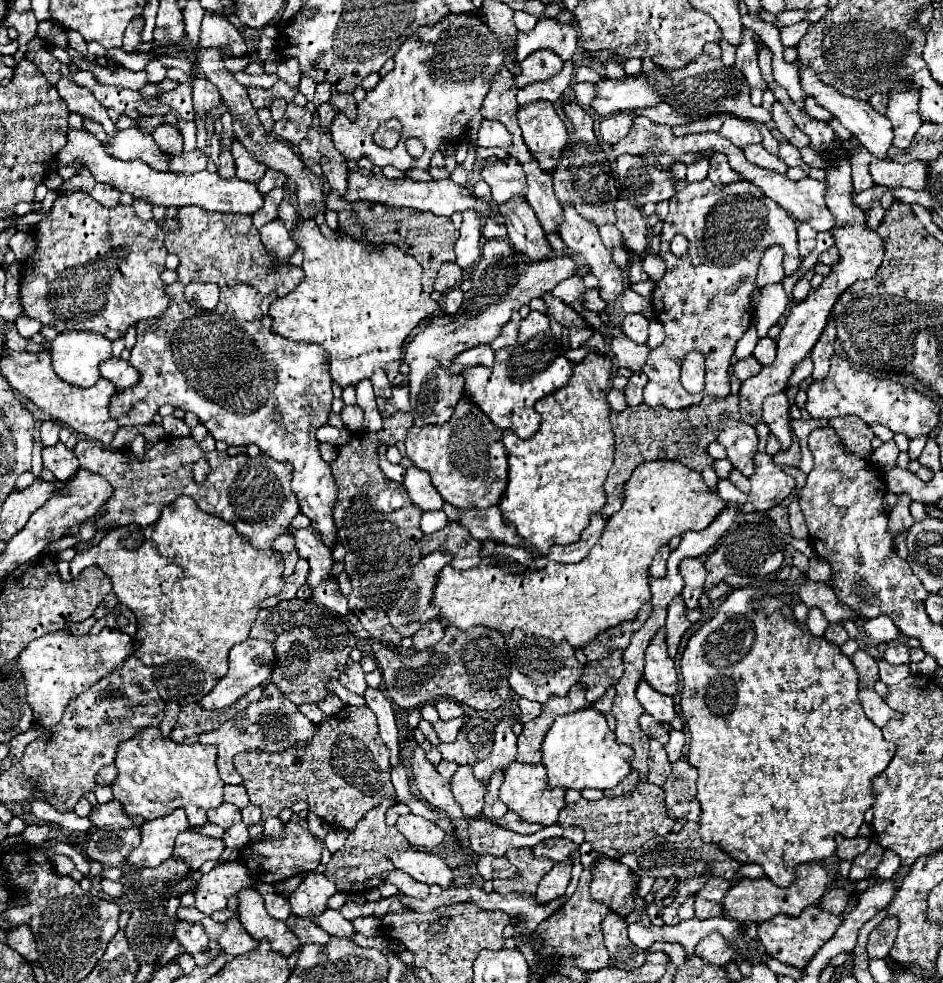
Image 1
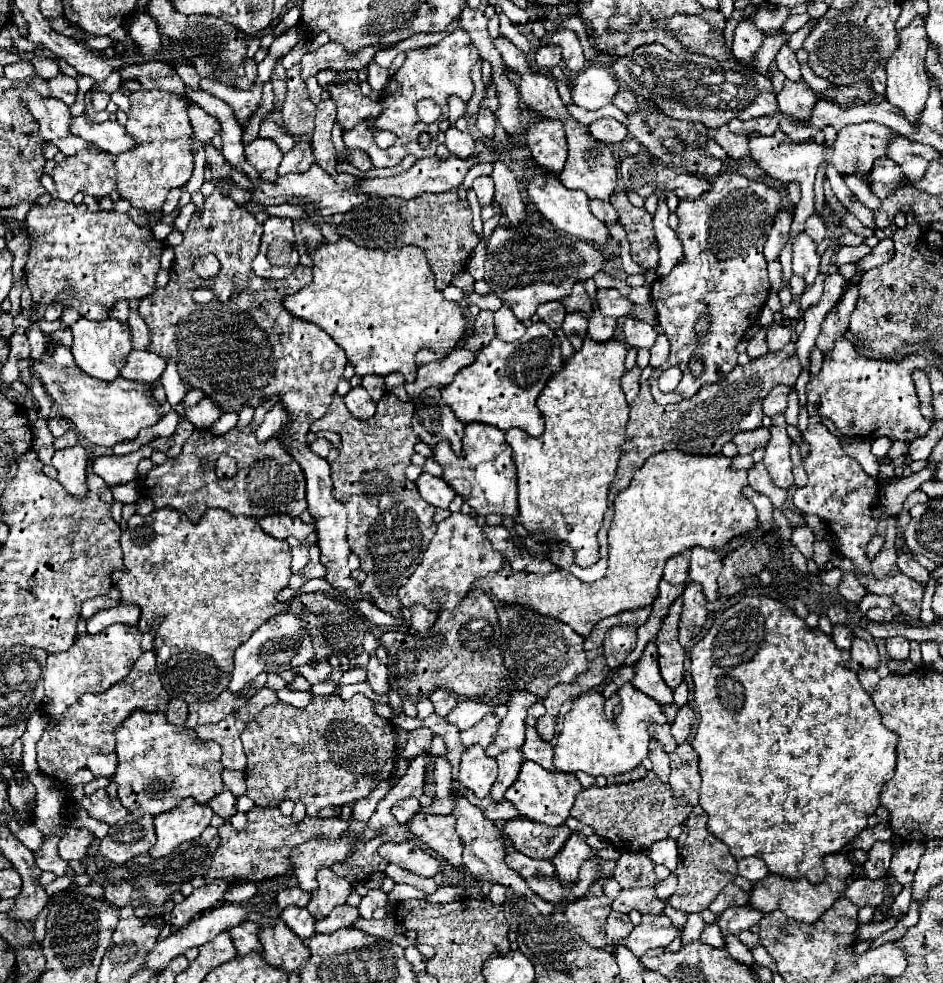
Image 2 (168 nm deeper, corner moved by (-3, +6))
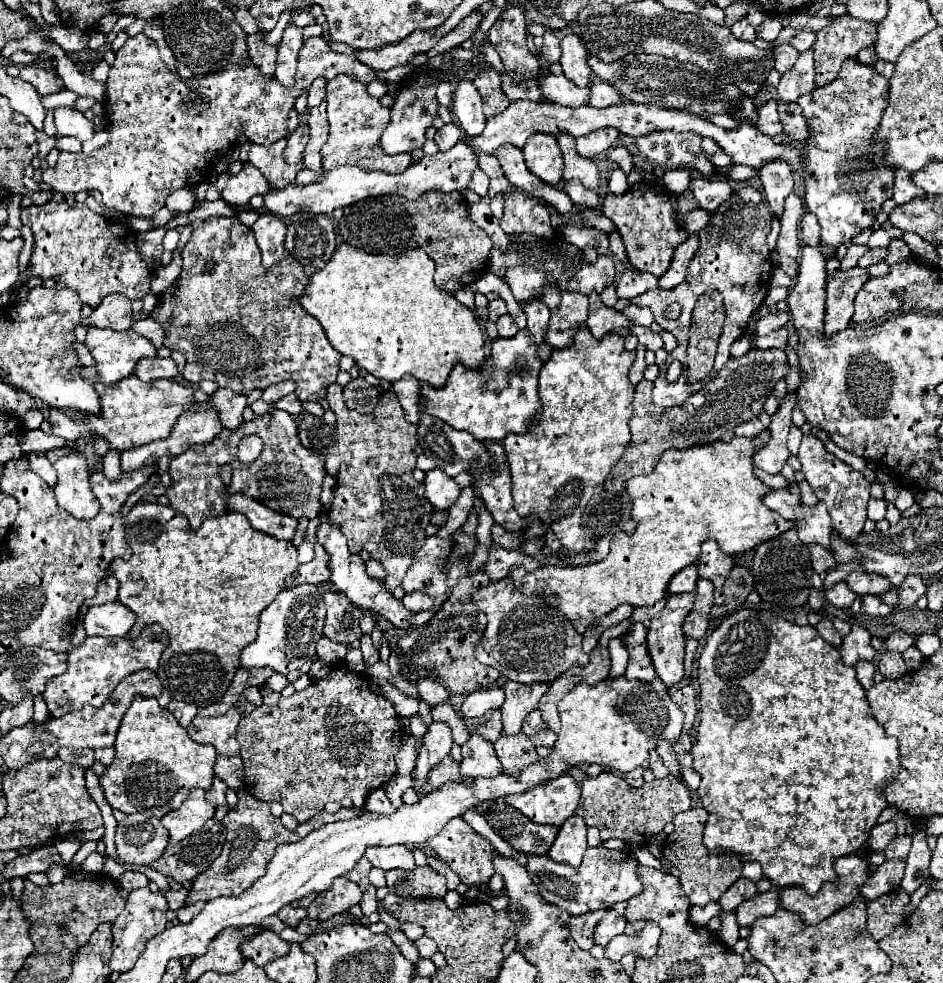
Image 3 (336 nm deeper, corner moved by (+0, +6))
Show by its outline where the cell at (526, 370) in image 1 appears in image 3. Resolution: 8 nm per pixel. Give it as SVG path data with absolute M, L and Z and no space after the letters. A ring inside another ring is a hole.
M527 328L513 338L497 338L491 344L489 360L493 366L467 368L457 364L443 388L423 386L421 394L427 398L427 412L441 418L455 430L465 430L477 440L501 442L509 432L523 434L531 422L541 418L541 402L537 398L537 378L543 366L537 356L537 344Z

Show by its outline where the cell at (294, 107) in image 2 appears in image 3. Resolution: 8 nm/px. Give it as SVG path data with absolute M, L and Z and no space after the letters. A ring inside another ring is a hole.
M289 24L285 28L285 34L277 46L277 72L275 78L281 86L293 88L295 86L295 72L297 72L297 58L299 50L303 46L301 28Z

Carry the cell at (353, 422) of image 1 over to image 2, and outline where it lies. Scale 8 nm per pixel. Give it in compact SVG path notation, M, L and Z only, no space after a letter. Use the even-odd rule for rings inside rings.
M364 386L352 388L352 390L344 396L344 400L346 400L348 410L350 410L358 420L366 420L366 418L374 416L374 412L376 412L376 404L372 402L372 398L370 398L368 392L364 390Z

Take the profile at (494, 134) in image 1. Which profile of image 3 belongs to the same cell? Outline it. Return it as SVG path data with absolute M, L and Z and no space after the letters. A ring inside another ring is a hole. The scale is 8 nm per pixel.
M463 80L457 84L453 92L453 112L457 124L467 136L475 136L483 132L487 124L487 118L483 114L483 100L479 96L479 90L471 82Z

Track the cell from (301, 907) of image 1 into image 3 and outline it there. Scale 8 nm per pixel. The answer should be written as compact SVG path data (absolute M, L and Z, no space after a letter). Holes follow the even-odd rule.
M337 876L329 890L317 894L317 898L307 908L309 918L313 920L329 920L335 914L347 912L353 904L361 902L361 890L355 882L345 876Z

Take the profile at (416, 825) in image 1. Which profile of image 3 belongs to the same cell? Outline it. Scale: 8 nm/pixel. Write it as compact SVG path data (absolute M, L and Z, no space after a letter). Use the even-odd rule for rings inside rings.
M453 818L449 820L443 830L427 840L427 846L437 854L439 860L443 860L459 878L463 884L483 884L493 876L493 864L491 858L497 854L489 840L473 832L473 828L463 820L463 818Z

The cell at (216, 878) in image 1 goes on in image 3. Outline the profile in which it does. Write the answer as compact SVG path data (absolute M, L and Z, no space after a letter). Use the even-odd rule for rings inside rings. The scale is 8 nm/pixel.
M181 888L181 890L169 890L167 894L165 894L165 898L167 898L167 904L169 904L169 910L173 910L173 912L177 912L177 910L181 910L183 908L183 904L185 904L185 900L187 900L187 890L185 888Z

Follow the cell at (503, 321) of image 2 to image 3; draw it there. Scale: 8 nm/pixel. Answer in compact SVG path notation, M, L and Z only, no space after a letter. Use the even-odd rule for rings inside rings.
M503 314L497 322L497 330L499 330L499 336L503 336L503 338L511 338L511 336L515 336L517 334L517 324L513 322L513 318L511 318L511 314Z

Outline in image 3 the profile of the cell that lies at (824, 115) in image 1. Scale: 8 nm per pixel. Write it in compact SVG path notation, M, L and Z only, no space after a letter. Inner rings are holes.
M803 30L803 32L797 32L797 36L791 40L791 46L797 48L799 52L805 52L805 50L811 48L813 42L815 42L815 32Z

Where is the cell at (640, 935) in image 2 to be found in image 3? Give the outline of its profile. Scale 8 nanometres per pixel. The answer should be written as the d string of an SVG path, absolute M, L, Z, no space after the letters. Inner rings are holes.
M649 920L641 932L635 932L631 936L619 934L605 946L605 956L611 960L621 960L625 954L635 954L637 958L651 958L657 950L657 940L661 936L661 928L655 926L653 920Z

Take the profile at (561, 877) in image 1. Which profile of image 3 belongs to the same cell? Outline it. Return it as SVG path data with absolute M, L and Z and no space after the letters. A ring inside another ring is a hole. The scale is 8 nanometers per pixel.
M579 816L567 818L549 850L549 856L555 862L563 862L573 868L579 868L583 852L587 850L585 832L587 832L587 824Z

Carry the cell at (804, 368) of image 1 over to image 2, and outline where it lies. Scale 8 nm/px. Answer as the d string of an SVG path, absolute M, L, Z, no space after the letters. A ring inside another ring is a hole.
M790 342L786 348L778 352L768 352L762 358L750 360L744 366L736 366L728 378L718 384L706 384L694 398L674 406L658 406L652 400L650 384L642 382L636 400L630 404L630 418L628 418L628 436L622 446L620 464L616 470L616 478L610 490L610 500L614 500L630 482L632 474L656 452L662 450L682 450L692 454L718 454L722 446L734 438L734 434L744 430L756 430L762 426L762 400L766 394L778 386L794 386L802 366L796 356L796 344Z

